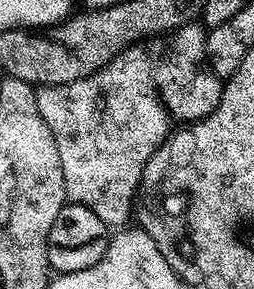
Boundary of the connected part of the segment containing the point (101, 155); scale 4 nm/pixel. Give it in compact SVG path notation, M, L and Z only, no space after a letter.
M203 25L183 26L171 31L167 36L161 36L155 40L148 40L143 44L131 46L129 50L125 50L123 54L118 55L114 60L110 60L110 64L106 64L98 72L94 72L82 80L74 80L70 84L62 84L61 86L40 86L36 90L38 112L42 112L42 120L46 120L50 132L53 134L54 144L58 148L58 160L62 160L64 196L68 202L76 202L79 206L90 208L90 212L94 212L94 216L98 216L98 220L102 220L102 224L106 224L109 228L124 228L129 225L128 217L131 214L133 217L134 214L132 197L135 196L136 190L138 194L138 191L141 189L140 181L144 175L144 166L150 160L150 156L154 156L156 149L168 139L169 134L172 133L177 124L198 122L201 118L210 116L210 112L214 112L214 108L218 108L222 79L214 71L206 68L208 56L206 52L207 39L208 35Z

